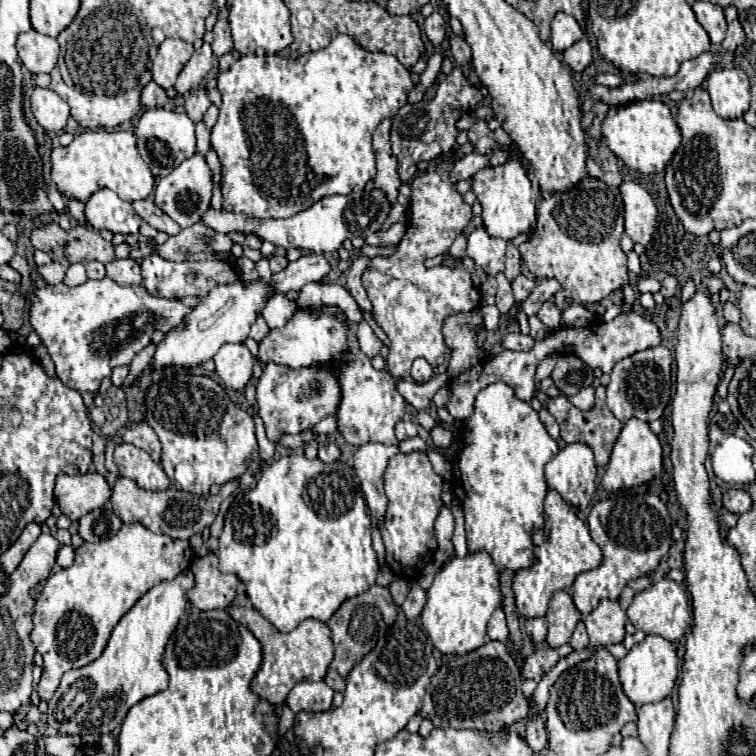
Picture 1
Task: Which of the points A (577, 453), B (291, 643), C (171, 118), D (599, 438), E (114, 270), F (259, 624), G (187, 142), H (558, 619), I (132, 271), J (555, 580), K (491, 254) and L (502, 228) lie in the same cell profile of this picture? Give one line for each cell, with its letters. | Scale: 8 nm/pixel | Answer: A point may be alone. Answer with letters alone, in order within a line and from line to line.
A
B F
C G
D
E I
H
J
K
L

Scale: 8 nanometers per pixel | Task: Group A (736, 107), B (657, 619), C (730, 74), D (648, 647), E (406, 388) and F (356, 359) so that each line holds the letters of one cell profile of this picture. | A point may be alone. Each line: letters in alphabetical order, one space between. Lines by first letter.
A C
B
D
E
F

